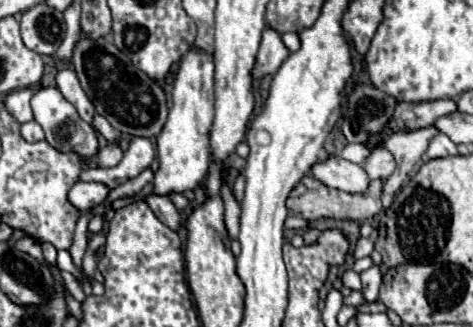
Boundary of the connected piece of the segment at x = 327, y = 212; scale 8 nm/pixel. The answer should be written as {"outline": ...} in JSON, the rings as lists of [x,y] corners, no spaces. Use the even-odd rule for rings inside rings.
{"outline":[[[303,176],[299,180],[299,186],[295,186],[295,190],[291,190],[291,194],[287,198],[287,208],[295,216],[303,216],[307,220],[335,218],[335,220],[363,222],[363,220],[369,220],[381,212],[381,180],[371,180],[365,194],[349,194],[349,192],[339,192],[339,190],[327,188],[313,176]]]}

